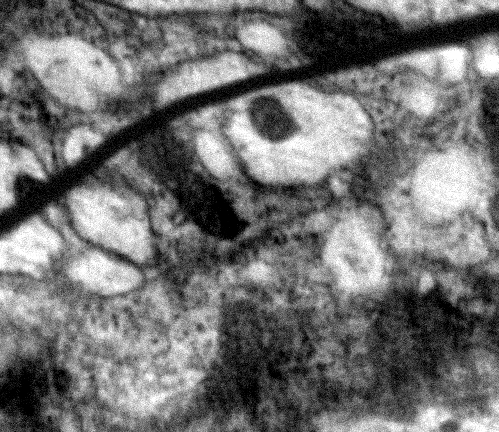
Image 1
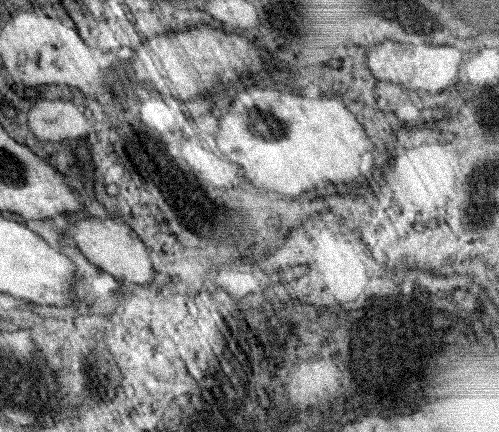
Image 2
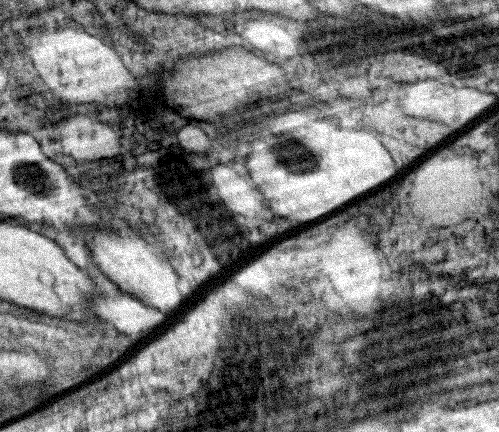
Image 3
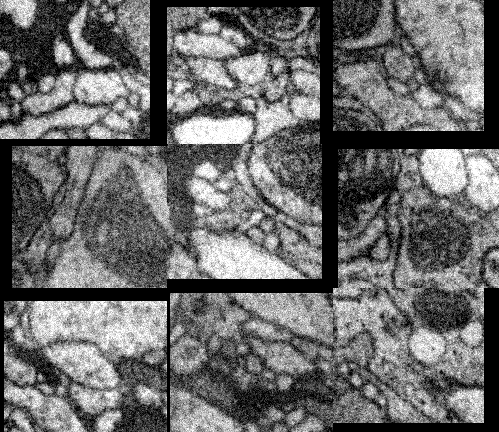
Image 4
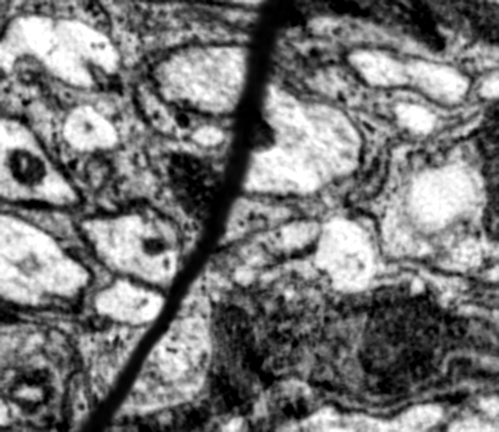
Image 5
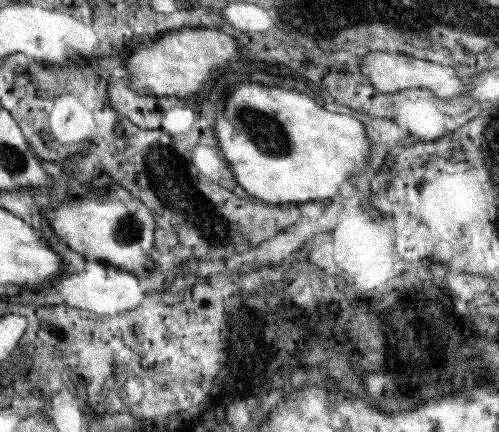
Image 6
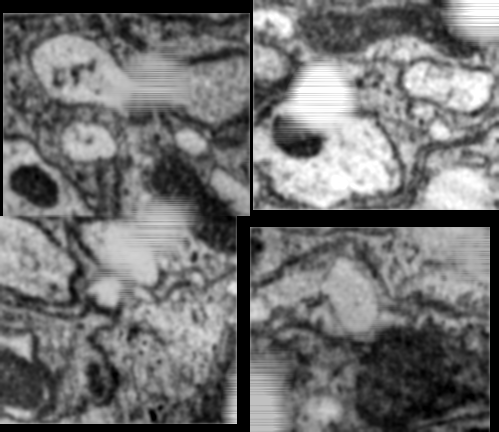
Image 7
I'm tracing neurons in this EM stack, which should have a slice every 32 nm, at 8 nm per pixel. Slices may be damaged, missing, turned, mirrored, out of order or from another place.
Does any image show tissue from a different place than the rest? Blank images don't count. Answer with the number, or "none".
4

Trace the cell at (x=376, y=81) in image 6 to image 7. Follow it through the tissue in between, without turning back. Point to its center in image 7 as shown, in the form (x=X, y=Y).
(x=460, y=89)

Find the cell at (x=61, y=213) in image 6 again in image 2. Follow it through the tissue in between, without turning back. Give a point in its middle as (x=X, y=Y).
(x=113, y=247)

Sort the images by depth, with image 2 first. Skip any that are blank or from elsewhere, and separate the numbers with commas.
2, 7, 3, 1, 5, 6

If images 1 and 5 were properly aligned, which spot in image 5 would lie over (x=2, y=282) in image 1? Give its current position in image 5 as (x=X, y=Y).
(x=35, y=317)

